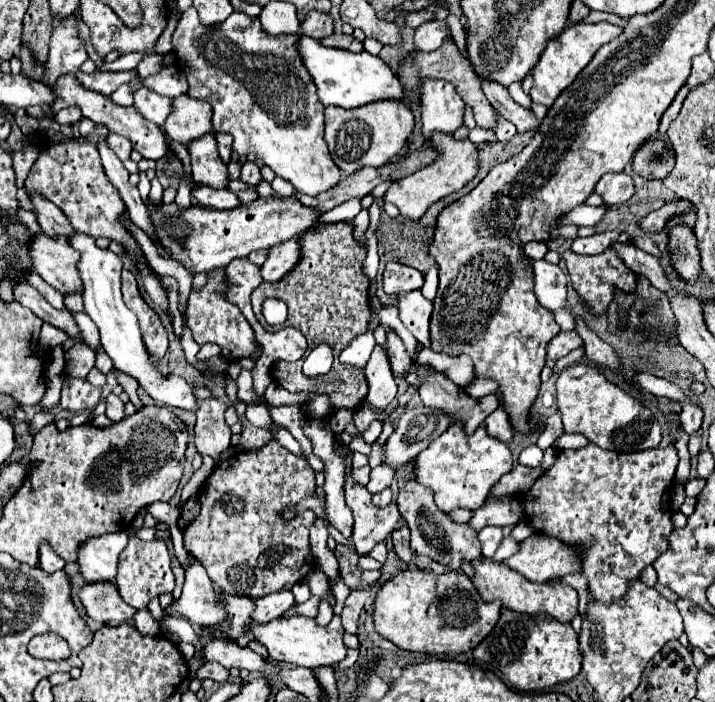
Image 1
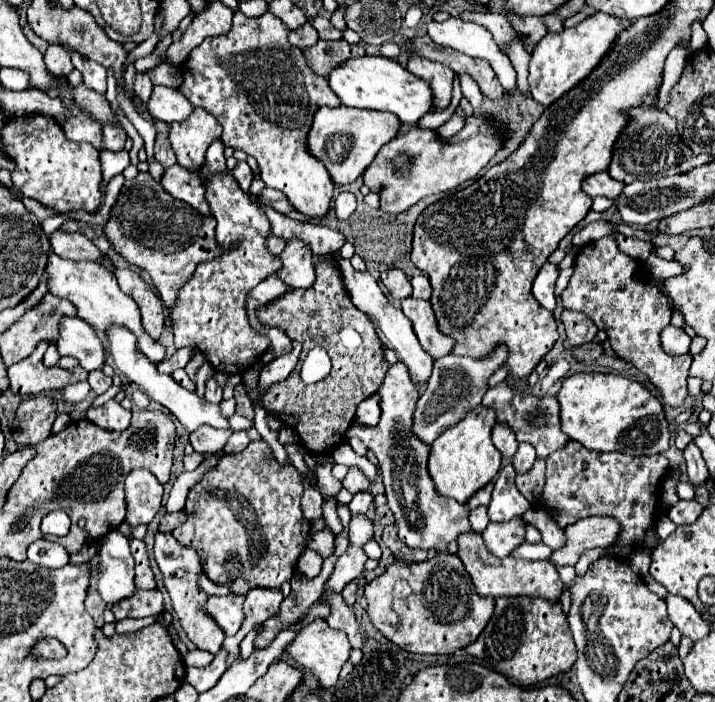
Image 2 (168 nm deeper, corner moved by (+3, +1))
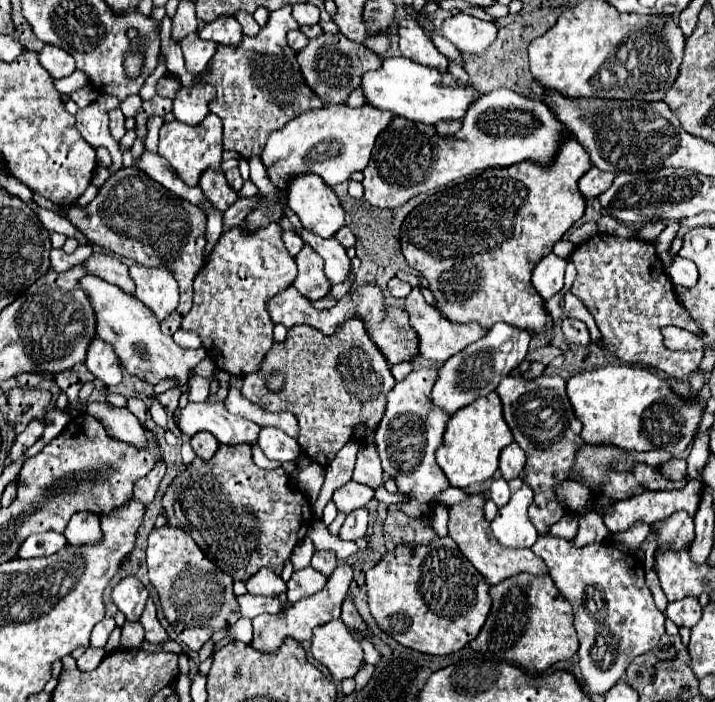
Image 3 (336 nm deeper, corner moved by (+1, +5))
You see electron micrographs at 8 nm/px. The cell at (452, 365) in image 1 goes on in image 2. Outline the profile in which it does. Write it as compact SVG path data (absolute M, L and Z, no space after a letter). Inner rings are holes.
M498 347L496 353L486 359L472 359L472 357L458 357L458 355L446 355L436 359L432 377L422 397L416 403L414 423L412 423L414 435L420 437L422 443L430 445L448 427L456 425L470 409L478 407L482 401L482 395L488 391L488 377L504 363L504 355L506 355L506 349Z

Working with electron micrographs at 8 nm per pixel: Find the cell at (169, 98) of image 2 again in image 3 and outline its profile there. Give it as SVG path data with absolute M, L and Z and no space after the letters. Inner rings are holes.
M196 85L196 87L182 87L182 93L174 99L172 113L178 121L186 125L200 125L204 117L208 115L208 103L216 97L216 91L212 85Z

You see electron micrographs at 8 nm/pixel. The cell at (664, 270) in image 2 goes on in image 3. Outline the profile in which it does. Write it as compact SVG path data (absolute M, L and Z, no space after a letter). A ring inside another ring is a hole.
M676 255L674 263L666 269L668 277L674 285L682 285L682 287L694 287L698 281L698 269L692 261L686 261L682 257Z

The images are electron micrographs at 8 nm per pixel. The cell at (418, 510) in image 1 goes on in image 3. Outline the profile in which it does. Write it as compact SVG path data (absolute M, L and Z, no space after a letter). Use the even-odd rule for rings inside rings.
M424 367L412 371L404 381L396 383L394 389L388 393L386 413L376 429L376 451L382 459L384 473L392 475L398 485L400 493L410 495L408 503L400 503L400 509L406 511L410 517L426 519L436 505L434 497L438 491L450 487L446 475L438 467L434 453L442 445L442 437L446 431L448 415L440 407L432 403L430 391L438 379L438 367Z

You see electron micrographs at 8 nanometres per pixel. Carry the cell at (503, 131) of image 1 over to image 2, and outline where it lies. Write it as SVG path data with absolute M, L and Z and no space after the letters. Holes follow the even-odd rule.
M460 75L460 83L462 83L462 95L472 103L474 113L480 115L482 113L482 103L484 103L484 95L480 93L476 81L468 75Z

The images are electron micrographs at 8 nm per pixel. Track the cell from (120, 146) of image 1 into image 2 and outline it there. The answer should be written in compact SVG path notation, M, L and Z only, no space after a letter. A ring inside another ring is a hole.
M104 125L102 141L104 141L104 149L108 149L108 151L122 151L126 137L124 137L124 133L120 133L120 129L116 129L112 125Z

